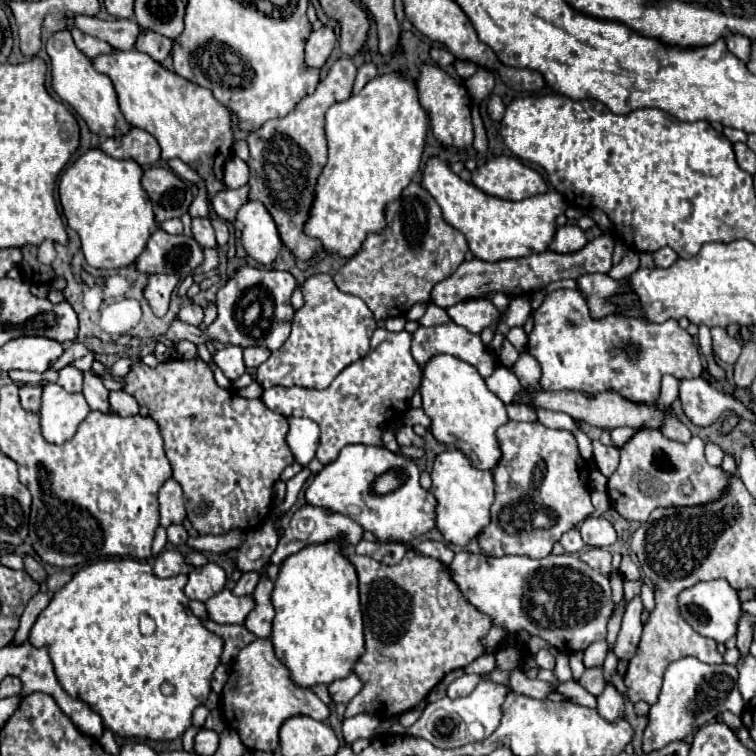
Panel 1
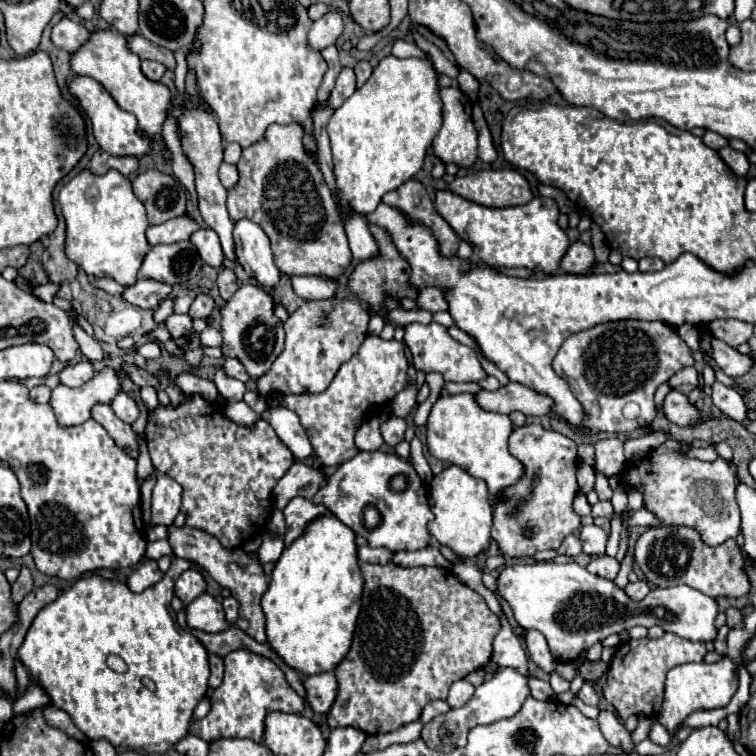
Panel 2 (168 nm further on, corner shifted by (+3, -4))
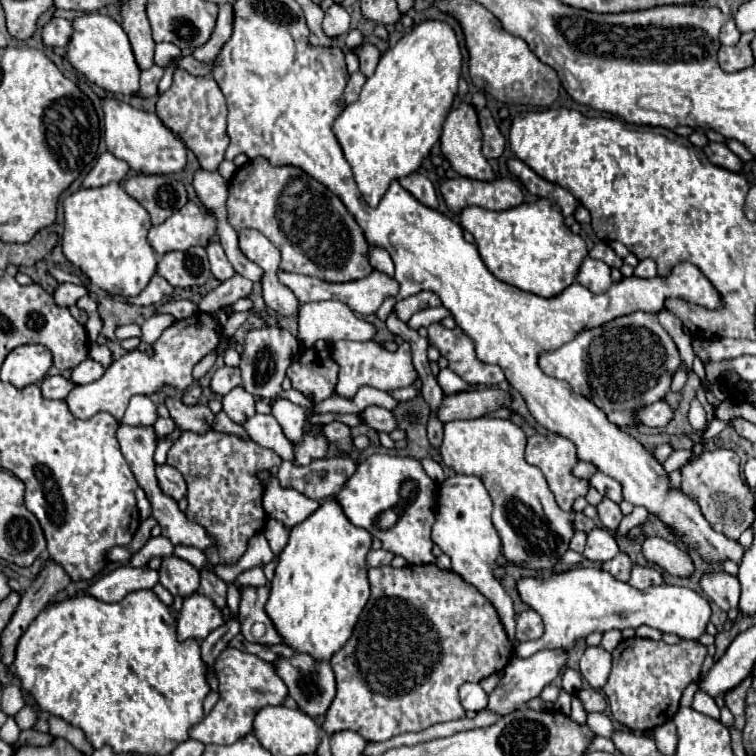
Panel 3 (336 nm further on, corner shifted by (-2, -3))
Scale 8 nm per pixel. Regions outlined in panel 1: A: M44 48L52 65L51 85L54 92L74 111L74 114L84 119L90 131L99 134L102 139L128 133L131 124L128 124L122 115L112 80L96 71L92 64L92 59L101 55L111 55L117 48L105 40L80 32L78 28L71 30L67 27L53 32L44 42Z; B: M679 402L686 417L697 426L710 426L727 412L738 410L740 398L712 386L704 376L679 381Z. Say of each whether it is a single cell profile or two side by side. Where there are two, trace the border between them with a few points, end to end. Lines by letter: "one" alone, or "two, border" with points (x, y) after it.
A: two, border (71, 30), (75, 45), (91, 59)
B: one

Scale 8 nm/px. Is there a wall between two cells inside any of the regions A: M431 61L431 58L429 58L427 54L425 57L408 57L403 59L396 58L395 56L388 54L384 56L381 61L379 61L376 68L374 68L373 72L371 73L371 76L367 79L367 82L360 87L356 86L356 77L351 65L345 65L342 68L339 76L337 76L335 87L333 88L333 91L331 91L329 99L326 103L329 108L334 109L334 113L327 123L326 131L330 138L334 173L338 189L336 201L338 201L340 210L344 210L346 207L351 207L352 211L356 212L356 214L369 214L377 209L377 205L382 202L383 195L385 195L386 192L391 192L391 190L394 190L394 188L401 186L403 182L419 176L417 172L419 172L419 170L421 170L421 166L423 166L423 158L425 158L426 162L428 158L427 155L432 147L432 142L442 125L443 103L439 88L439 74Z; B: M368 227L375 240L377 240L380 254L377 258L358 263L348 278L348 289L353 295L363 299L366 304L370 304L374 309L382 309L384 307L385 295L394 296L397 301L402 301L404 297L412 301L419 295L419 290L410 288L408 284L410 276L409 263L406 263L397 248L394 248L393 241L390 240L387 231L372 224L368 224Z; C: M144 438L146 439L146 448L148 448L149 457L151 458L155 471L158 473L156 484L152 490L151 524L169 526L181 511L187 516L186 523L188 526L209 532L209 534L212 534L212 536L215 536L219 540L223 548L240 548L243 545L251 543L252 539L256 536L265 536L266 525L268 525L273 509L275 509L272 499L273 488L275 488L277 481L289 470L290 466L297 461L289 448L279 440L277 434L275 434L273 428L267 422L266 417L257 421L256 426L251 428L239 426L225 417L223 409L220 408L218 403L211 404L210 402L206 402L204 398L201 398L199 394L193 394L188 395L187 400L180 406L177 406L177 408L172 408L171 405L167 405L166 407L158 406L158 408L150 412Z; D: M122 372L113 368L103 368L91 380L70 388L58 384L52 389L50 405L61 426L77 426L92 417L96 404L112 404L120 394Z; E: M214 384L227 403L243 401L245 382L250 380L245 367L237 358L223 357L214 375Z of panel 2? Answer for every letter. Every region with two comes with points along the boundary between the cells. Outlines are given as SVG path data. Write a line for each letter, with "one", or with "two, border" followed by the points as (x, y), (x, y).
A: two, border (358, 87), (346, 99), (334, 109)
B: one
C: two, border (158, 474), (164, 473), (169, 475), (181, 487), (180, 510)
D: one
E: two, border (220, 365), (226, 375), (244, 383)

